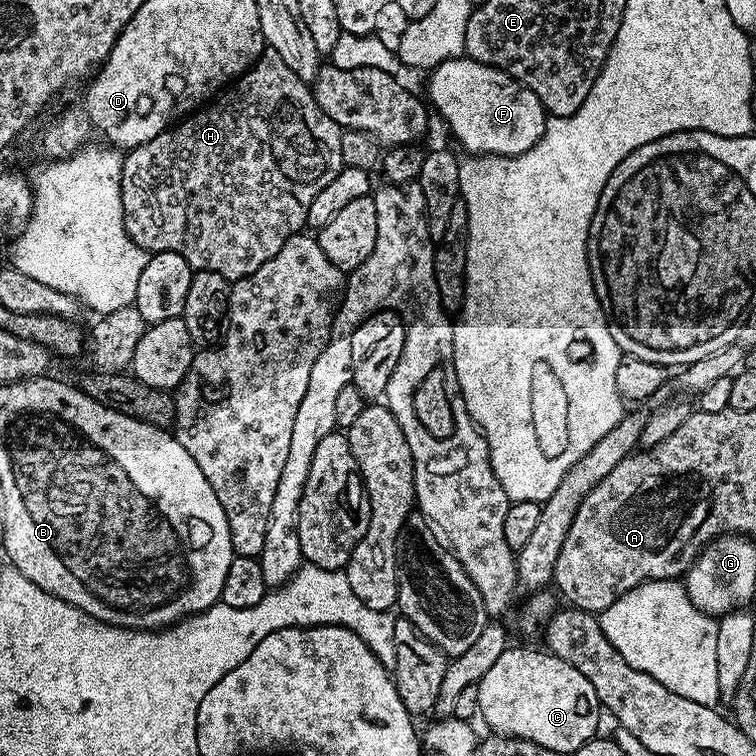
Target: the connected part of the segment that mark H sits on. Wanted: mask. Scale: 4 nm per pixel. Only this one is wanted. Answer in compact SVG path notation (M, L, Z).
M265 47L255 64L211 103L123 157L120 189L126 234L149 254L182 254L197 272L213 271L229 282L246 278L307 225L310 202L344 167L341 131L318 106L313 89L286 66L277 50Z

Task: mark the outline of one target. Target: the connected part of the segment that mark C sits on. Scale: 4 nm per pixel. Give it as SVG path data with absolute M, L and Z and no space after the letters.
M510 646L486 670L479 685L479 715L482 720L484 716L493 733L517 736L558 754L576 753L581 744L599 733L596 731L600 728L602 709L594 686L570 662L562 662L553 652Z

